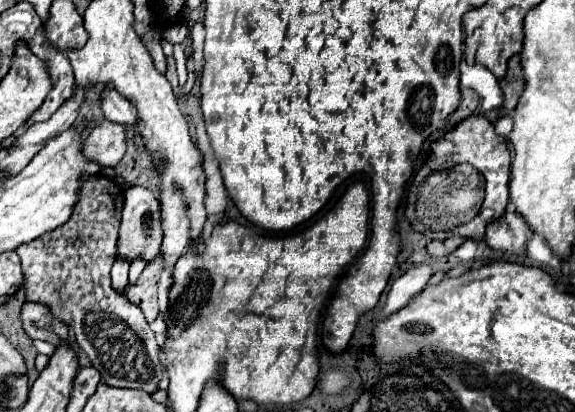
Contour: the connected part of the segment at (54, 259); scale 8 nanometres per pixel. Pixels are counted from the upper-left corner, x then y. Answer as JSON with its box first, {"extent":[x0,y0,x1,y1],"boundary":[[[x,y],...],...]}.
{"extent":[17,175,165,393],"boundary":[[[105,175],[89,177],[83,183],[81,199],[75,205],[73,217],[53,233],[45,233],[43,237],[37,237],[37,241],[17,247],[17,255],[21,257],[23,263],[27,301],[49,305],[51,313],[73,329],[79,347],[89,355],[91,365],[101,373],[101,381],[111,387],[143,389],[147,393],[155,393],[159,389],[157,387],[159,381],[165,377],[165,367],[157,357],[161,347],[155,339],[155,333],[149,329],[149,323],[143,317],[141,309],[137,305],[131,305],[125,295],[117,293],[111,287],[109,273],[117,257],[121,209],[123,209],[123,189],[115,181],[105,179]]]}

